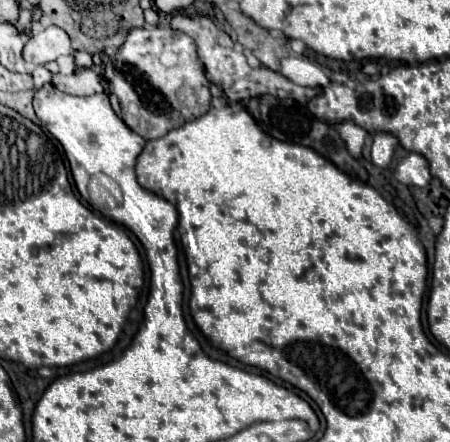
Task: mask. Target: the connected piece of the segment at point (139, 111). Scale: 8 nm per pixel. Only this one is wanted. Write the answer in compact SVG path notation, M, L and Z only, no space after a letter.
M134 28L122 48L104 64L108 90L120 100L122 120L146 140L160 138L210 108L210 84L190 36L162 28Z

